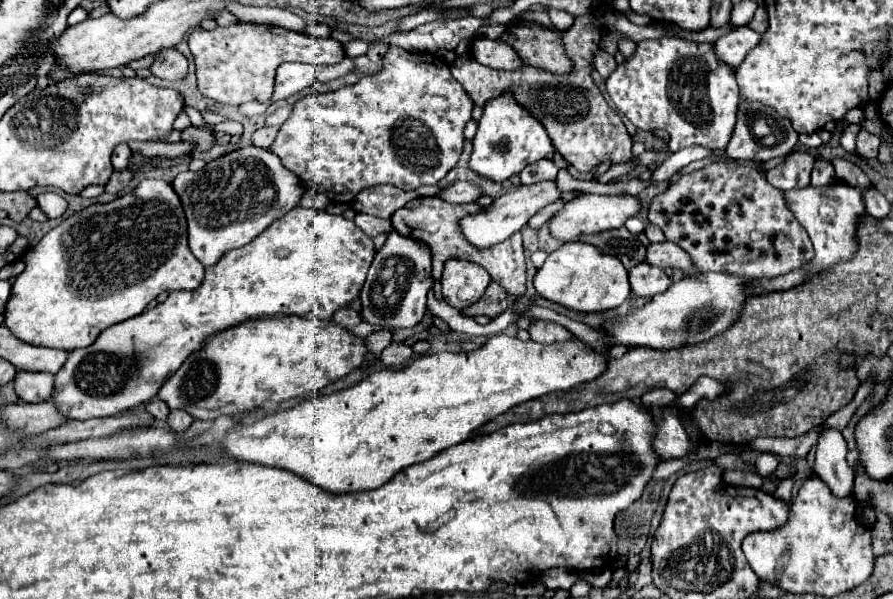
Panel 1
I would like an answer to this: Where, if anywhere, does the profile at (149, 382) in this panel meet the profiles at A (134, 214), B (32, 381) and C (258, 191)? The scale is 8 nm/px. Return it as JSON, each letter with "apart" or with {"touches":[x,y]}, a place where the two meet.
{"A":{"touches":[106,329]},"B":{"touches":[54,386]},"C":{"touches":[255,238]}}

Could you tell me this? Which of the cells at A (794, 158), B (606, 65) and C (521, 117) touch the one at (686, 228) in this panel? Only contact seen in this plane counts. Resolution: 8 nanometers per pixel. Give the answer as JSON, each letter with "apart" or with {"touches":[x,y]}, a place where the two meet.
{"A":{"touches":[771,184]},"B":"apart","C":"apart"}

